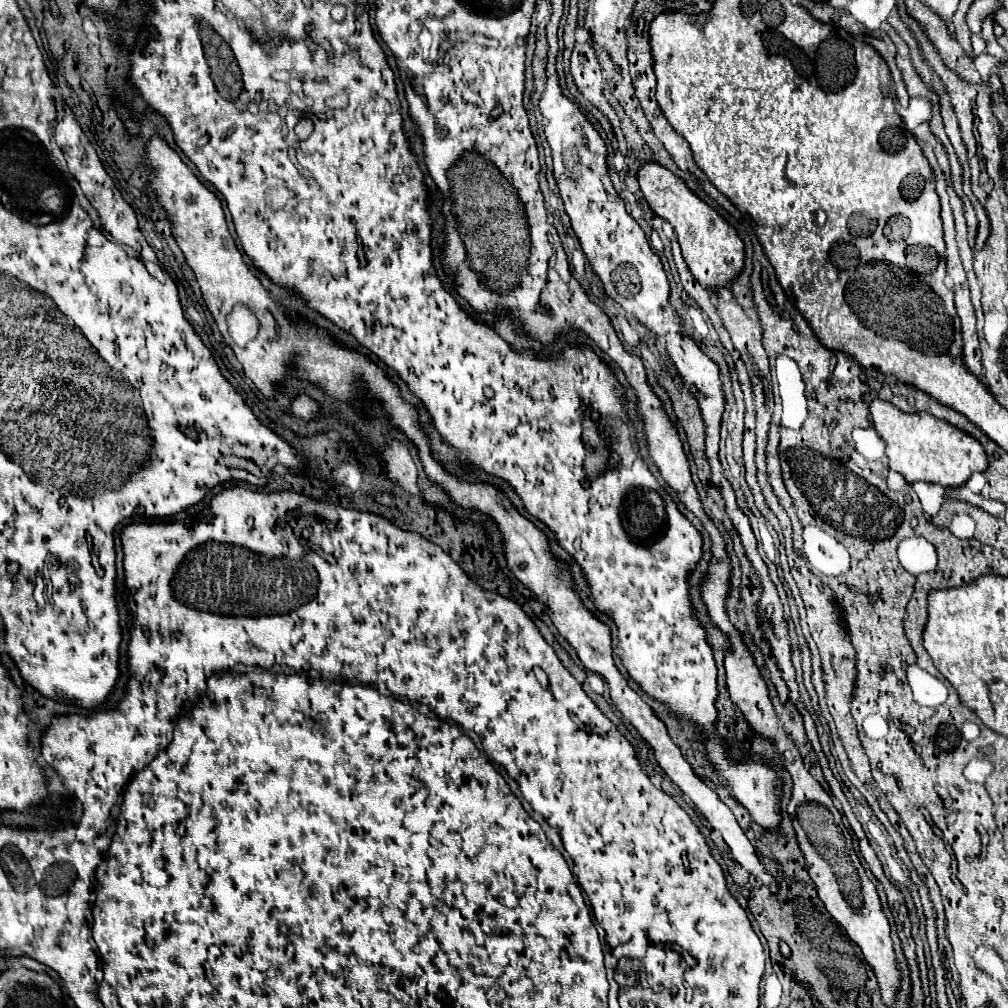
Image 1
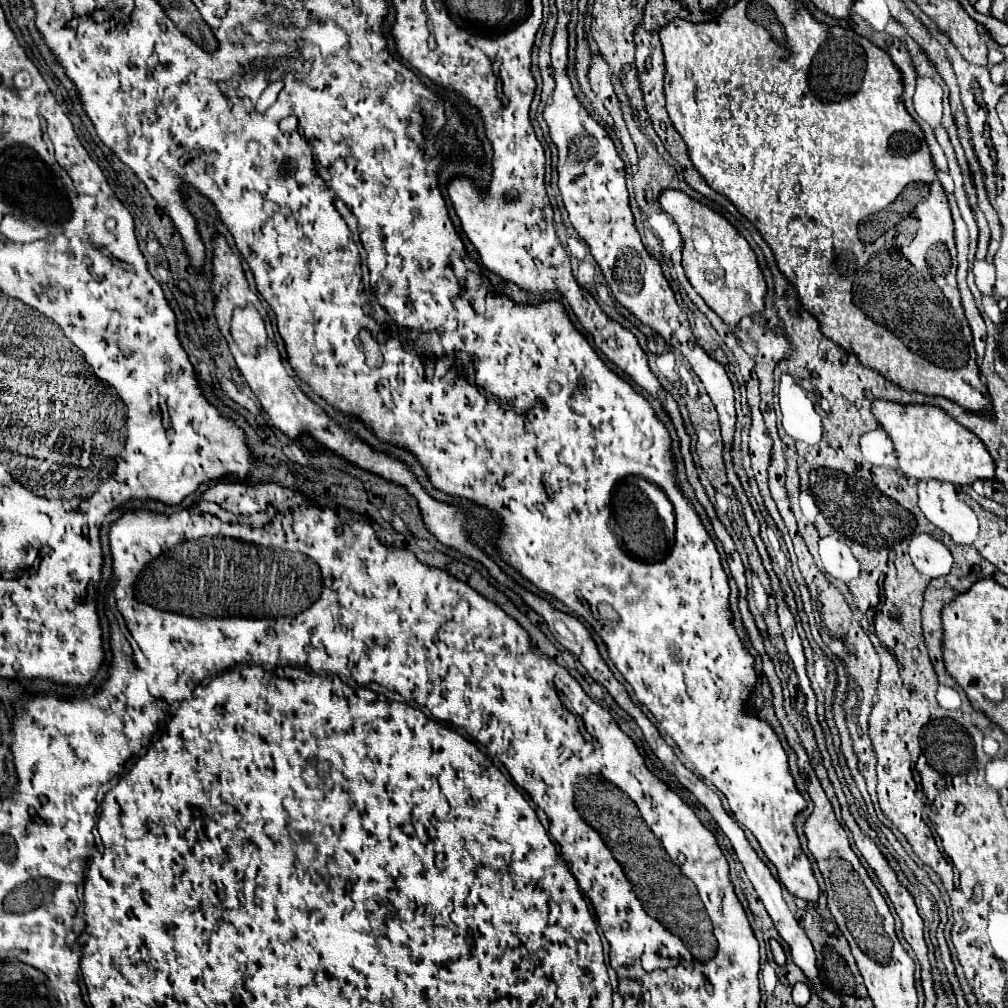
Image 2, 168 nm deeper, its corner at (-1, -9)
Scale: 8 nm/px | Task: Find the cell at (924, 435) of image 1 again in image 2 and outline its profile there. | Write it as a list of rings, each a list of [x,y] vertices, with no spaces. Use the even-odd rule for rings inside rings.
[[[873,401],[871,413],[877,423],[891,437],[897,453],[899,469],[905,477],[917,481],[947,481],[955,487],[971,485],[977,479],[995,477],[995,461],[985,445],[957,421],[953,421],[943,409],[931,405],[897,405],[891,401]]]

